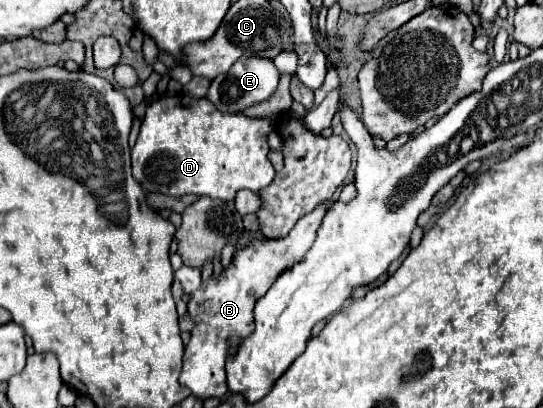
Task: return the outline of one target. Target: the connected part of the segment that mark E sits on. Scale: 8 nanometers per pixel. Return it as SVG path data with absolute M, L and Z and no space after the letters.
M242 57L238 59L232 69L224 75L218 75L208 91L208 99L216 105L218 111L224 113L240 113L246 107L252 107L260 101L266 101L278 85L278 69L270 59L264 57Z

